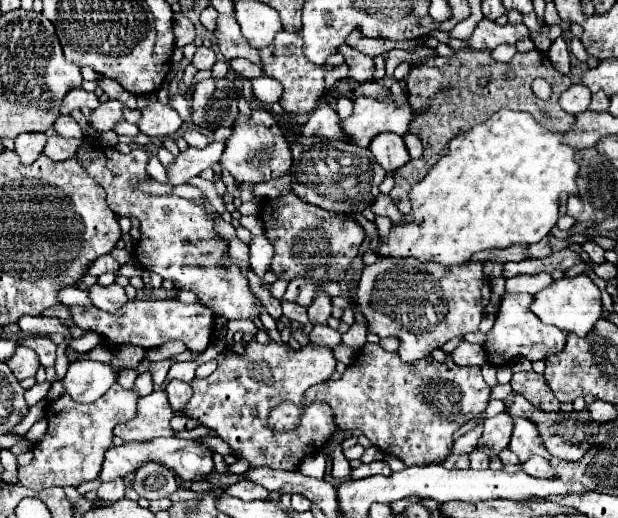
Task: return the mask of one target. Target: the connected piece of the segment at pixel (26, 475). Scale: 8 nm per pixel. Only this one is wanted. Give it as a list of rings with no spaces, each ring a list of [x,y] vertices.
[[[114,383],[112,389],[108,389],[108,393],[94,403],[72,401],[68,393],[52,401],[46,407],[46,437],[34,447],[34,459],[26,467],[18,467],[18,481],[32,491],[40,491],[54,485],[78,487],[80,483],[98,479],[104,453],[112,447],[112,429],[118,423],[128,423],[136,415],[140,397],[142,395],[136,389],[124,389]]]

